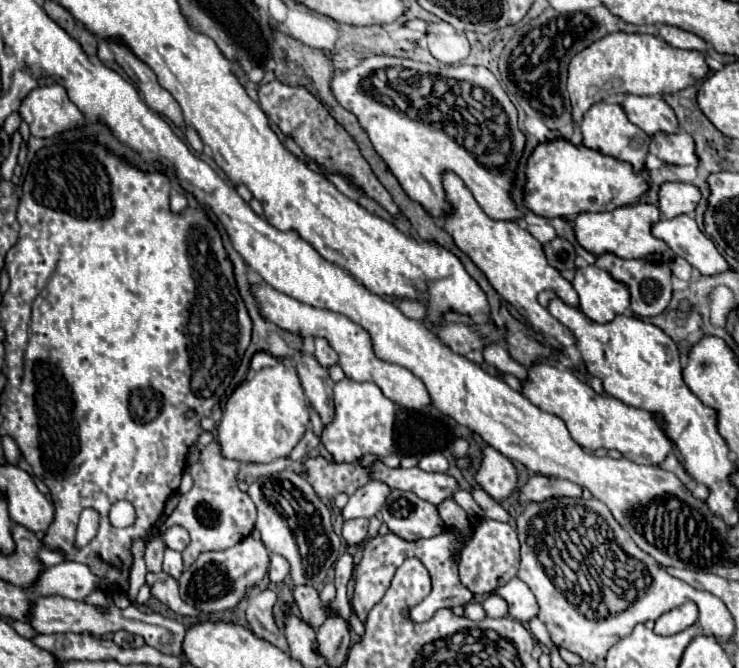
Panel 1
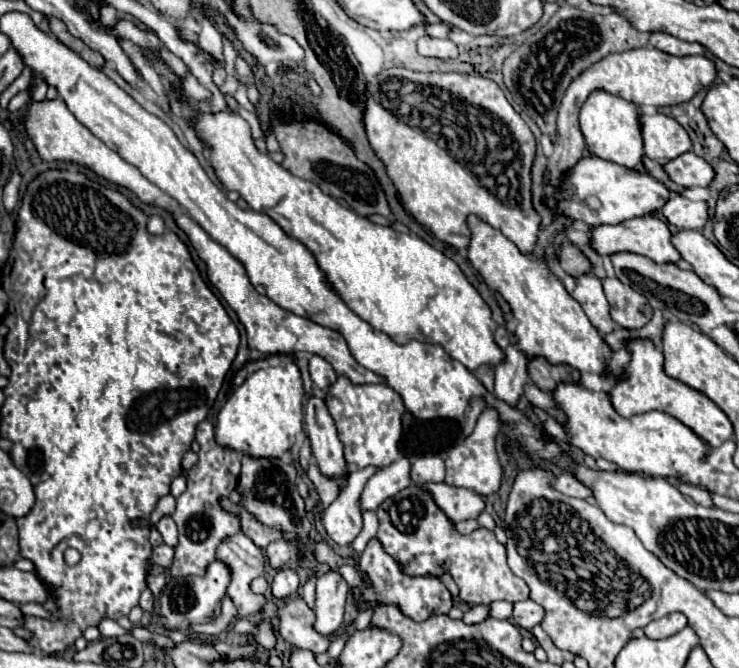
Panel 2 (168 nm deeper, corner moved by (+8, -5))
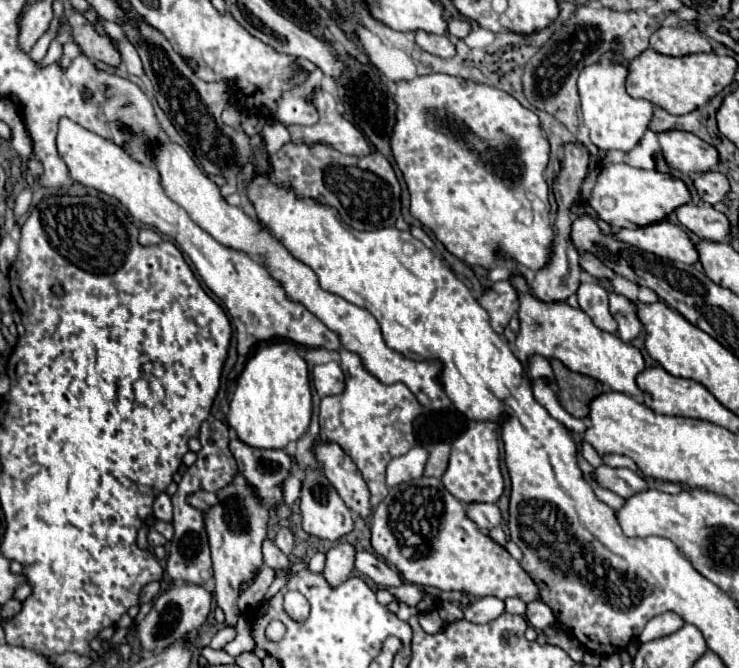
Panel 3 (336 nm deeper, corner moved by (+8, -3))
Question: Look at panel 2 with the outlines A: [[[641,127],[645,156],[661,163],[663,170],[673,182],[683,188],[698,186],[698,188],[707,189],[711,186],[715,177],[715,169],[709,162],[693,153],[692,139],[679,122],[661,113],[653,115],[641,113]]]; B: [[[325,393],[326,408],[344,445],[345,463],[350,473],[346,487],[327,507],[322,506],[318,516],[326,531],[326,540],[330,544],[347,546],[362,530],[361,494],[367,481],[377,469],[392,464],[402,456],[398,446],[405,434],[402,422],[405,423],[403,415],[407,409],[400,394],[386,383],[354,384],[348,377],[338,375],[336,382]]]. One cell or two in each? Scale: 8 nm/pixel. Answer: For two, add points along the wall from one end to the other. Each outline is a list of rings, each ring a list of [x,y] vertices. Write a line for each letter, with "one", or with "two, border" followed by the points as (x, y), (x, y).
A: two, border (692, 152), (686, 151), (662, 164)
B: two, border (377, 468), (367, 465), (350, 472)

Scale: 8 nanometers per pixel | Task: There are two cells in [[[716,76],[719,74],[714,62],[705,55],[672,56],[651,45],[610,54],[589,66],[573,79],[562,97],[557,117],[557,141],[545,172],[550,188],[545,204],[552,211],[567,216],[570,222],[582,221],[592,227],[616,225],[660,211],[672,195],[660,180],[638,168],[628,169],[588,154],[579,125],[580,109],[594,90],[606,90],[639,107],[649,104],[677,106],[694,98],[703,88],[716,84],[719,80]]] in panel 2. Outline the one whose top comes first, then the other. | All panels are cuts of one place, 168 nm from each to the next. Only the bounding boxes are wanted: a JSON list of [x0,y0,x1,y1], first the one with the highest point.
[[545,45,719,190],[545,154,671,227]]

